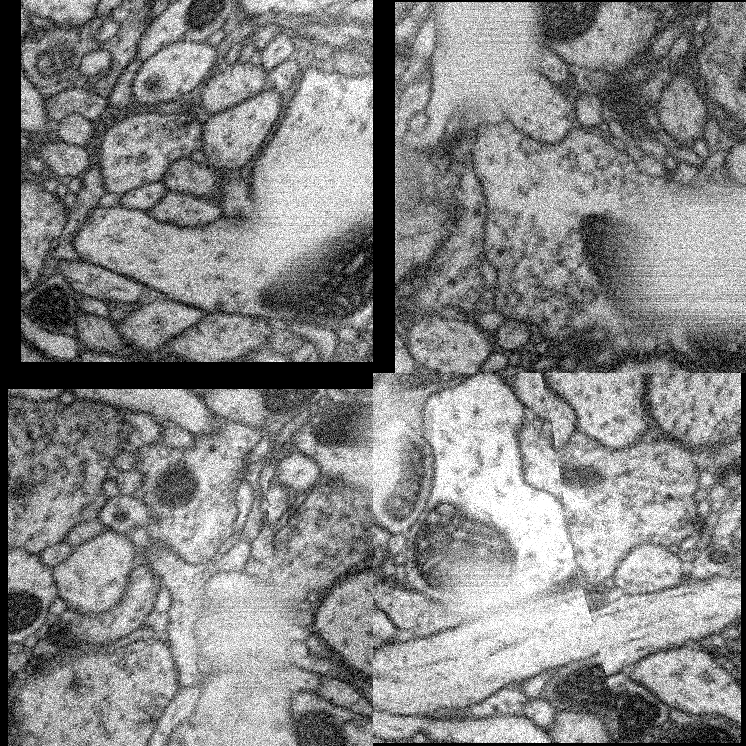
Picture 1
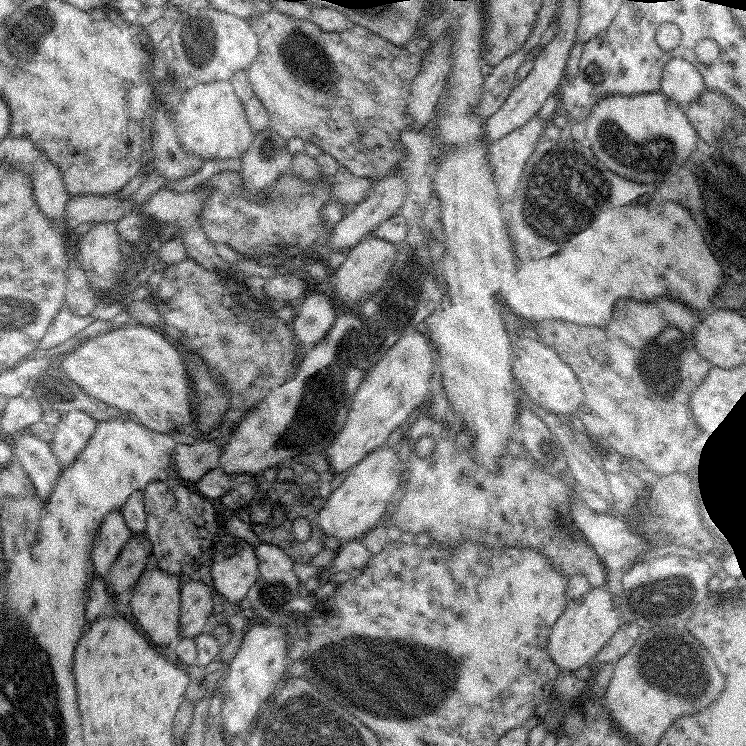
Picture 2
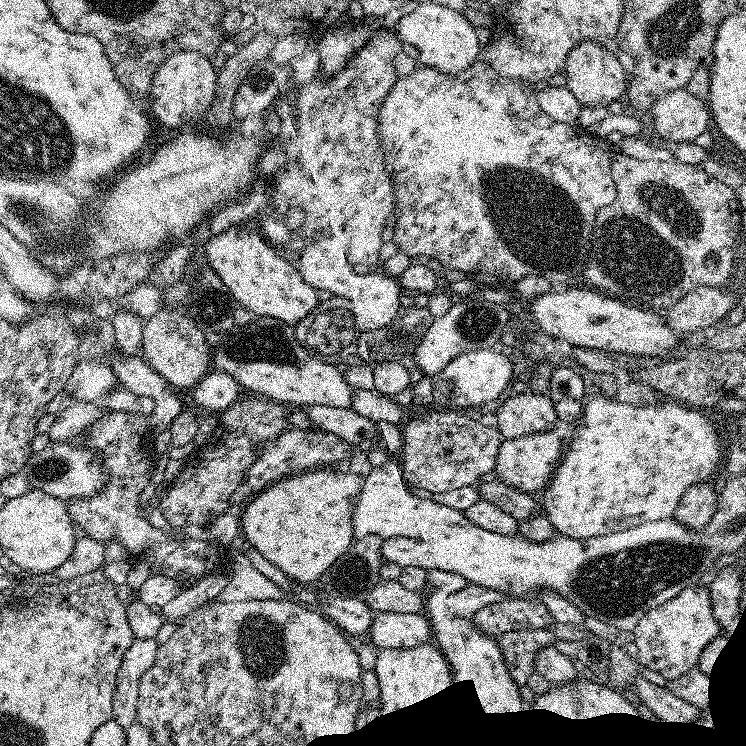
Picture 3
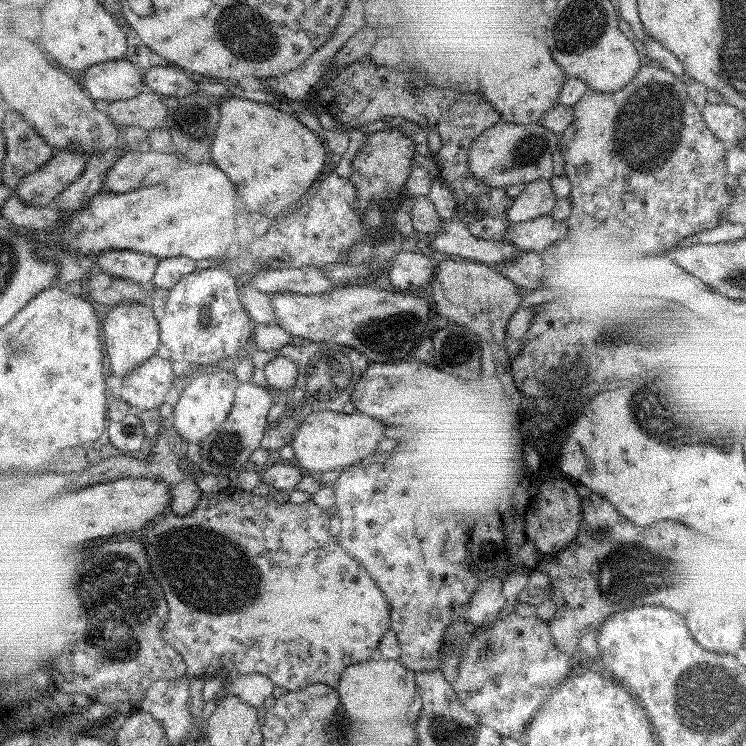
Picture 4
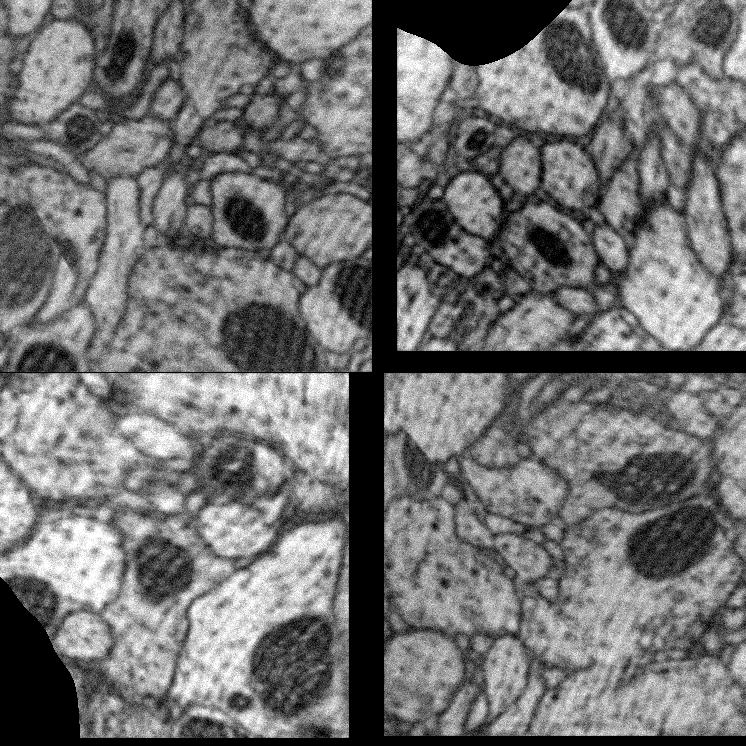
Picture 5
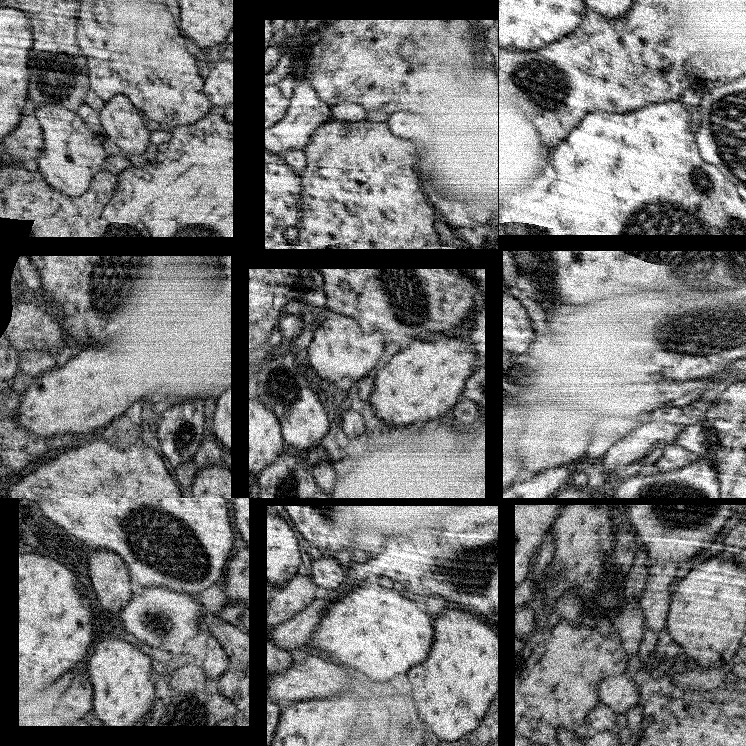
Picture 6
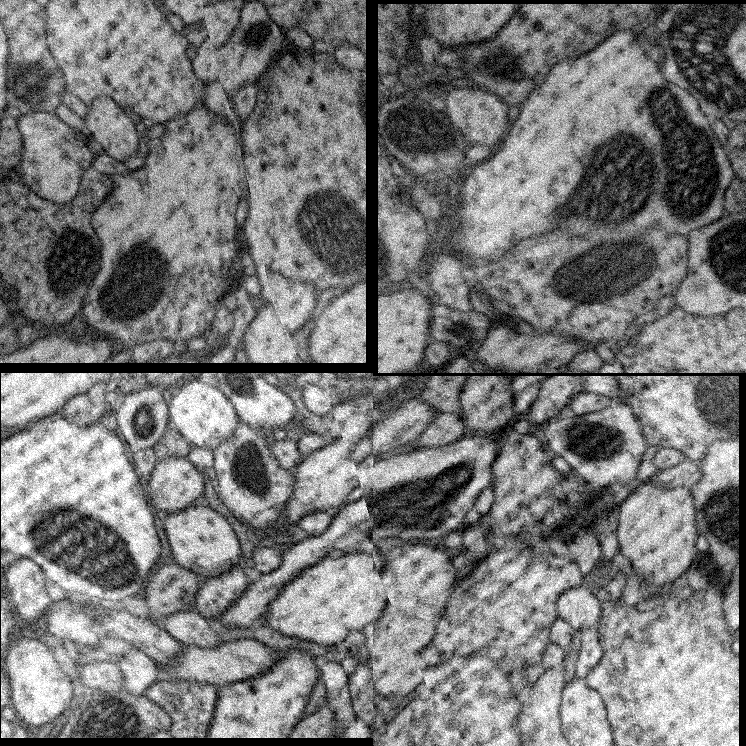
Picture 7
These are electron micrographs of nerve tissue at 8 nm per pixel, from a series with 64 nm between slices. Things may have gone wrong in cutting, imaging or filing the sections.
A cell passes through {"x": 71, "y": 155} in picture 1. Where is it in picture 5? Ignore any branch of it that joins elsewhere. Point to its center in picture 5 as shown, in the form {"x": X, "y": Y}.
{"x": 169, "y": 31}

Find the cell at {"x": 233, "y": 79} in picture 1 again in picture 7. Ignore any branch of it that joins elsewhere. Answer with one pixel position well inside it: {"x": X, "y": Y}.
{"x": 176, "y": 483}

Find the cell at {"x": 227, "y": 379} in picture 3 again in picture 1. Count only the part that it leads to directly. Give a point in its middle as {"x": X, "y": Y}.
{"x": 294, "y": 470}

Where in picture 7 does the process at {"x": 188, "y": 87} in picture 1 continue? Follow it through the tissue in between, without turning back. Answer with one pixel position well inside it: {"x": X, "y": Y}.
{"x": 205, "y": 416}

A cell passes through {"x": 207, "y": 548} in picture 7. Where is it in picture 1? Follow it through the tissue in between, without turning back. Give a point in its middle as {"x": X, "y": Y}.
{"x": 233, "y": 133}

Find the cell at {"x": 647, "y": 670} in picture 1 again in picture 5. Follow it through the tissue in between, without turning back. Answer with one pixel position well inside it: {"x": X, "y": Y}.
{"x": 58, "y": 68}

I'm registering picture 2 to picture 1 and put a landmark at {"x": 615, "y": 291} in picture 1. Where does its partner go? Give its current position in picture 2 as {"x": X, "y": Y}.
{"x": 368, "y": 646}

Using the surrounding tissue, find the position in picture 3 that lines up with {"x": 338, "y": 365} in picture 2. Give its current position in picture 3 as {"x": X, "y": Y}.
{"x": 229, "y": 333}

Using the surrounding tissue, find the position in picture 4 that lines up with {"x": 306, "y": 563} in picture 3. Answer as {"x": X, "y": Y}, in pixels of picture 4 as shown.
{"x": 245, "y": 122}

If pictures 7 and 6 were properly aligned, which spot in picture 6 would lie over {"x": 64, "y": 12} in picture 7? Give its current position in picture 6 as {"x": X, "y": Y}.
{"x": 92, "y": 11}

